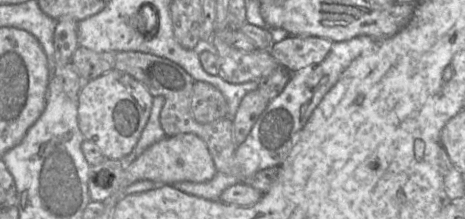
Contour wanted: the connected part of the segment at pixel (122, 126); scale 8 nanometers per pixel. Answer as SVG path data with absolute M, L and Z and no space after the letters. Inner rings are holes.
M116 69L93 80L83 81L77 96L77 119L84 140L95 144L105 159L123 159L140 137L149 118L152 99L142 83Z

